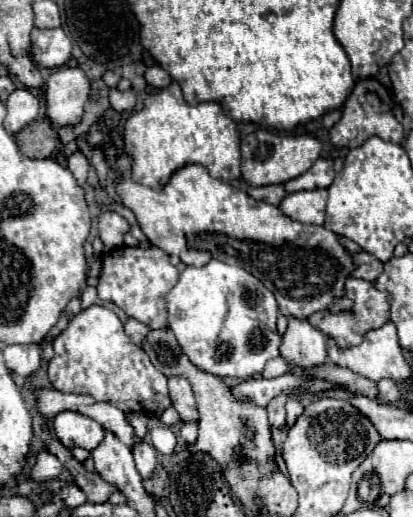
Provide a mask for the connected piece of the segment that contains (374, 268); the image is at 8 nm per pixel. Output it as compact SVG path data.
M359 252L359 254L355 254L355 260L357 260L357 266L359 266L357 272L353 272L355 278L363 278L367 282L373 282L383 272L383 262L379 262L373 254Z

